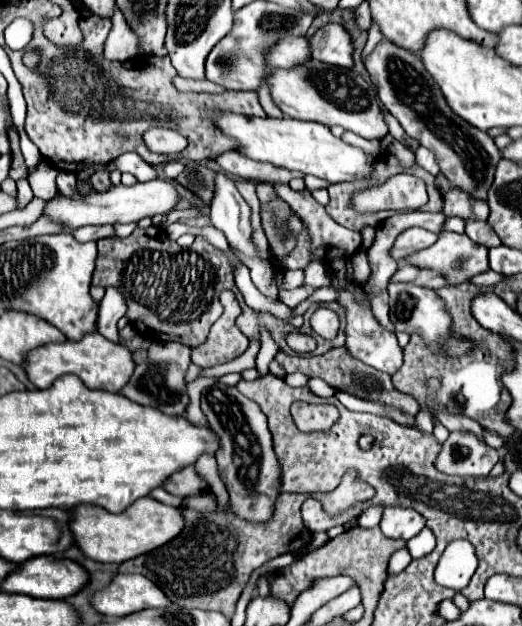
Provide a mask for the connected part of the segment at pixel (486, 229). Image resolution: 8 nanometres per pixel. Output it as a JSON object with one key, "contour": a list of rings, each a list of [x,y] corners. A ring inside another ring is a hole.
{"contour":[[[467,221],[465,233],[469,235],[471,241],[475,241],[479,245],[485,245],[485,247],[497,247],[497,245],[501,245],[501,239],[491,229],[491,225],[485,223],[485,221]]]}

